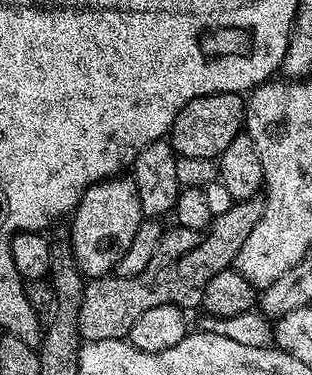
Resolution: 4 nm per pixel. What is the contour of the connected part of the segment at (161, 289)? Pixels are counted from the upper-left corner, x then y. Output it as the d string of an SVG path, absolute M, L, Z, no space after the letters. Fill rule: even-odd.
M259 200L237 201L233 203L225 214L213 216L206 228L199 231L194 229L182 229L172 227L165 232L152 253L150 263L138 275L133 277L121 277L119 275L105 275L89 280L84 287L82 301L76 312L76 328L84 341L101 341L102 339L114 339L119 341L127 338L131 325L150 308L162 304L172 304L181 307L199 306L200 292L204 290L206 283L218 275L218 271L229 268L236 260L236 252L246 243L246 235L258 223L262 205Z

